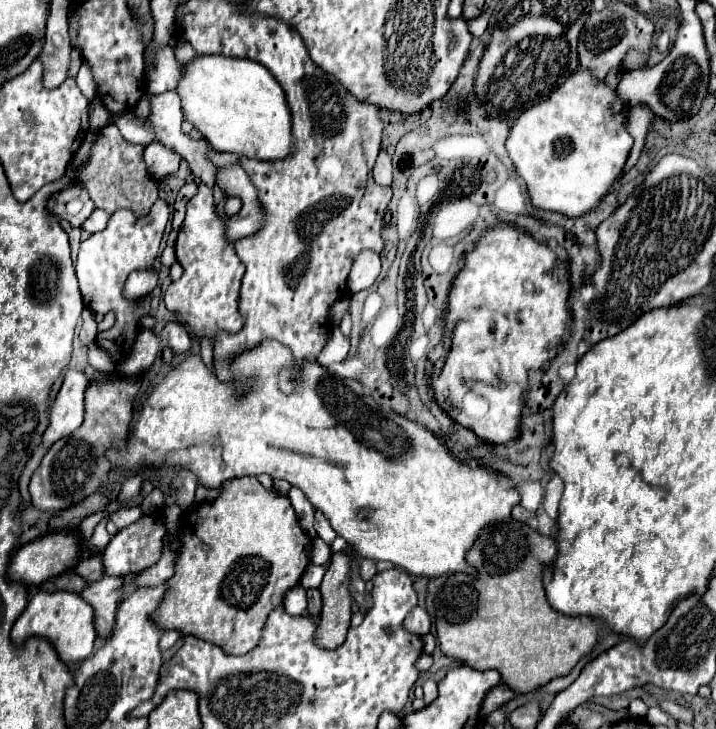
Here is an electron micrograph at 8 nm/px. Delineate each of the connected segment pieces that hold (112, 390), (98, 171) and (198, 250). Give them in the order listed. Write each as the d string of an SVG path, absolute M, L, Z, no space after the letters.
M139 377L113 379L103 385L87 387L83 425L75 429L71 435L53 443L31 477L29 493L37 509L57 513L101 491L101 487L109 477L109 471L113 469L111 461L107 459L107 451L109 449L121 451L125 447L133 399L137 391L139 391Z
M109 123L97 133L97 141L91 147L91 157L85 169L81 171L77 183L87 187L95 207L115 213L117 209L131 209L135 215L147 215L153 203L157 201L157 181L147 173L143 161L143 145L133 145L125 141L117 125Z
M203 183L187 205L185 221L175 243L175 257L183 267L183 275L165 291L165 305L175 319L199 341L209 339L213 343L219 331L237 333L239 327L243 327L243 319L235 303L245 265L235 253L235 243L225 237L225 221L215 211L213 191Z

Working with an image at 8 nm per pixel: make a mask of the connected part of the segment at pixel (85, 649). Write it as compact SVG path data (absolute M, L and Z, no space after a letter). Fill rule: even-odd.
M39 591L29 599L25 611L15 621L11 637L15 643L23 643L31 635L47 637L53 643L53 647L59 651L61 661L73 665L77 661L87 659L93 653L93 643L95 643L93 621L95 621L95 611L81 595L69 591L53 591L53 593Z

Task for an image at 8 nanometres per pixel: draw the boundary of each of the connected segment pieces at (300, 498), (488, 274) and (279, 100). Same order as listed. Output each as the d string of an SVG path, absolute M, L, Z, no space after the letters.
M291 487L287 495L289 495L291 503L293 503L293 509L295 509L297 517L299 517L301 527L307 531L309 537L315 537L317 533L315 533L315 529L313 529L313 511L315 511L313 505L311 505L309 499L307 499L299 489L295 489L295 487Z
M511 225L483 233L477 247L467 253L465 265L453 281L447 313L447 323L453 323L451 351L441 373L433 377L435 399L453 421L469 427L479 439L495 445L519 437L525 393L529 391L529 371L547 369L569 337L569 293L569 257L563 247L535 241L529 231Z
M195 55L193 63L183 69L177 91L181 95L185 119L201 131L211 149L259 161L291 157L295 141L291 137L287 97L277 79L263 65L237 57Z

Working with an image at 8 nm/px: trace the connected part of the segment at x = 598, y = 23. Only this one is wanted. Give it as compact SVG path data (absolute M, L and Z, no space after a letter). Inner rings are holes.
M611 1L603 11L593 11L581 31L579 37L579 65L591 69L595 79L605 79L609 69L619 67L623 63L625 53L635 47L645 53L651 49L651 37L653 37L653 23L641 15L633 5Z

